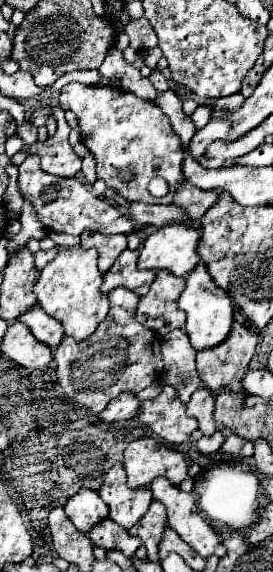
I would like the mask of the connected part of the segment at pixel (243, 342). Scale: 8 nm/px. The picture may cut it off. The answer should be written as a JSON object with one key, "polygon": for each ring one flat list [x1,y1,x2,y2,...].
{"polygon":[[234,323,230,339,226,339,222,347,200,351,196,357,204,387,212,391,212,395,222,393,224,389,238,393,242,389,242,377,248,371,248,363,252,361,254,351,256,335,248,327]]}

